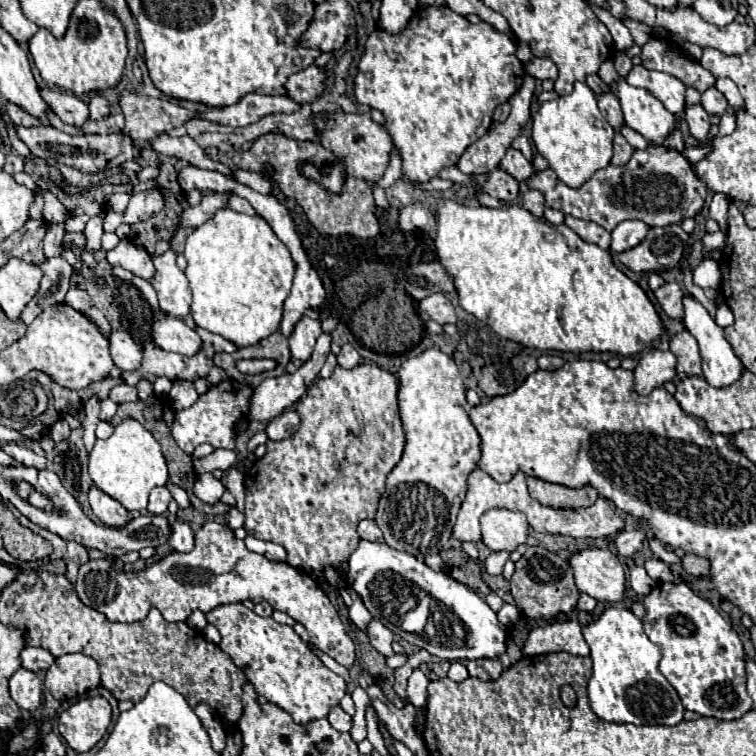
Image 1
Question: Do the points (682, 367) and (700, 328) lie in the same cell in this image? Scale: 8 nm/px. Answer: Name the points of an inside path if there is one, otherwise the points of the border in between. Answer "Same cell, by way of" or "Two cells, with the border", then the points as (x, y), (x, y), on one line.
Two cells, with the border (686, 329), (697, 339), (700, 348), (700, 355), (702, 358), (702, 376)

